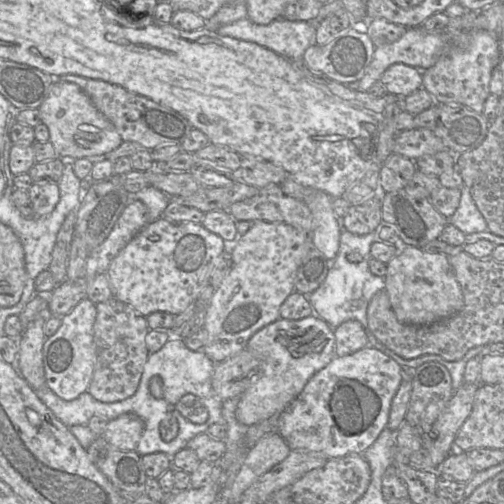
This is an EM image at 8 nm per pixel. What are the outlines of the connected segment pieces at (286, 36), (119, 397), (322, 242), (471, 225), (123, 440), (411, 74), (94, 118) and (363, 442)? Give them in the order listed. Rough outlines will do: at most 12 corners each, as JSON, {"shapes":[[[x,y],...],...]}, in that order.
{"shapes":[[[247,17],[219,27],[222,36],[263,46],[288,60],[316,44],[307,21]],[[96,303],[96,363],[87,392],[122,401],[150,355],[145,316]],[[287,177],[282,192],[312,213],[311,241],[328,261],[339,250],[333,198]],[[463,186],[448,219],[465,235],[488,232],[487,223]],[[126,413],[102,436],[119,450],[135,451],[143,421]],[[402,63],[380,78],[387,92],[405,97],[422,87],[422,71]],[[76,84],[38,108],[63,160],[93,163],[123,140]],[[335,356],[280,413],[292,451],[363,454],[403,368]]]}

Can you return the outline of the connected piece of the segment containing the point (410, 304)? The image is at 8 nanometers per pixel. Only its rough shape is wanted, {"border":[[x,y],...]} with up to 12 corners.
{"border":[[407,246],[386,265],[400,323],[464,307],[447,256]]}

